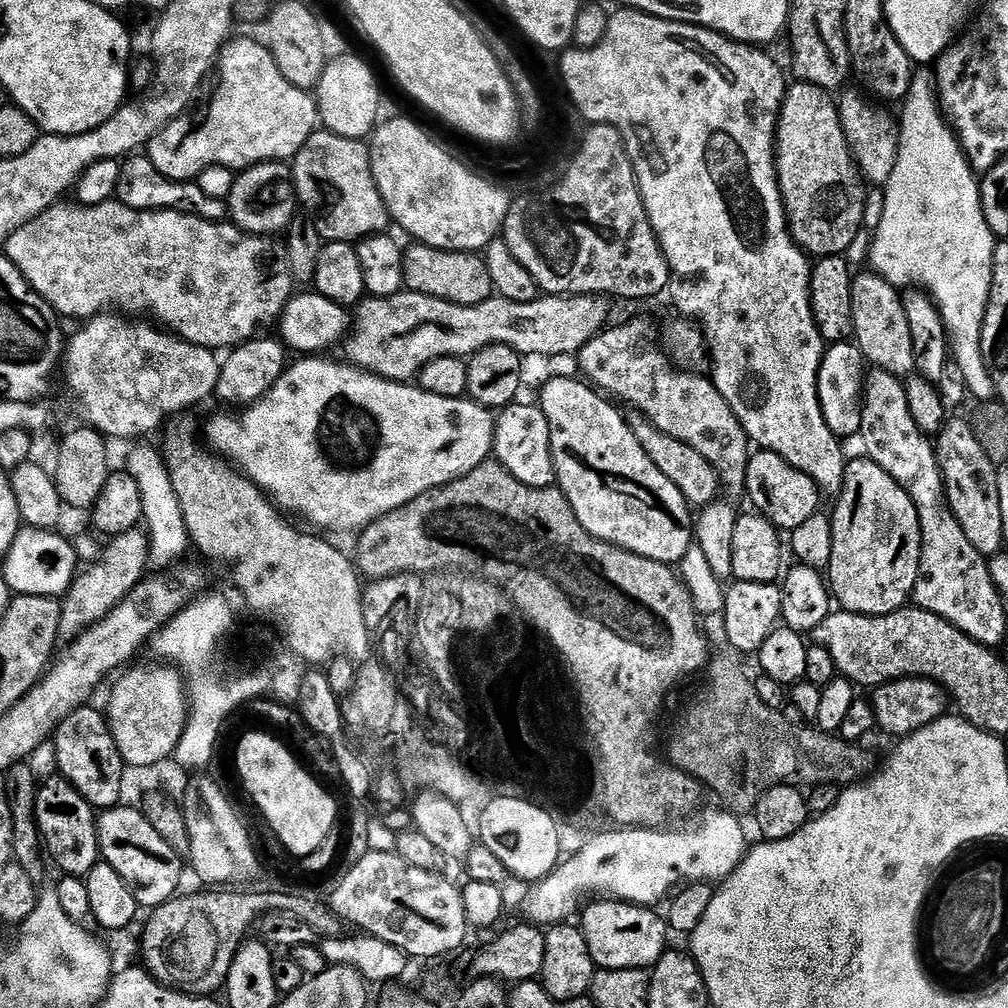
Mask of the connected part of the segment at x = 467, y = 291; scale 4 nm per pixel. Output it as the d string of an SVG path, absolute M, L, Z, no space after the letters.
M412 242L409 245L409 248L405 247L402 252L404 258L404 283L409 289L466 307L470 307L471 304L482 303L483 300L493 295L494 289L492 280L488 277L488 271L485 270L483 263L473 253L447 252L441 248L431 248L419 242Z

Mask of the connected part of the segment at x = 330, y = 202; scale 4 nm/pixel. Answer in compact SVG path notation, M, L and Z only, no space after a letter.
M327 130L319 131L313 131L309 135L308 141L301 146L290 164L290 183L299 207L308 211L307 219L324 242L359 242L366 236L383 233L387 229L384 227L390 224L390 217L372 178L369 145L364 140L351 140Z

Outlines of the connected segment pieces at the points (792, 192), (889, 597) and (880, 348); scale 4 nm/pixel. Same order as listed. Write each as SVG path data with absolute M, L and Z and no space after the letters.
M799 82L789 83L783 104L778 111L780 121L776 124L776 144L774 143L776 180L780 184L780 199L784 202L784 215L788 218L788 231L791 233L793 240L804 249L805 253L811 254L816 258L839 256L847 253L847 248L855 242L856 235L860 232L860 223L864 220L864 188L866 188L866 184L857 171L857 166L852 160L851 154L848 152L846 138L843 136L843 131L840 128L837 105L834 103L833 97L830 98L828 96L831 95L825 89L818 86L810 86L809 84L801 84Z
M859 458L860 460L849 459L844 465L844 476L840 479L840 487L835 493L836 505L830 511L830 519L832 522L832 549L830 550L830 558L826 569L826 584L830 589L831 599L845 612L857 612L863 616L885 616L891 612L905 607L909 603L912 595L912 587L916 585L916 571L920 565L920 519L916 513L917 501L912 500L908 492L902 488L898 482L886 474L880 466L874 461L867 458Z
M865 270L861 276L857 275L852 282L852 327L851 331L856 332L855 347L859 355L865 361L869 360L876 369L884 374L891 374L899 378L904 378L908 371L914 368L914 353L912 348L911 330L907 324L906 314L903 310L902 296L897 289L886 283L881 277L871 270Z

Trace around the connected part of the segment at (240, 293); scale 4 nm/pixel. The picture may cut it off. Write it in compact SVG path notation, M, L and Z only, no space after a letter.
M115 198L108 199L103 204L90 204L87 206L75 206L76 208L49 207L47 211L34 218L29 224L24 224L11 237L6 245L6 255L9 262L28 281L32 291L49 304L53 312L61 317L73 316L79 322L87 322L101 315L107 304L117 304L128 312L153 312L161 325L167 326L179 339L197 344L203 348L213 350L231 349L233 346L241 345L245 341L253 339L257 335L256 327L264 324L267 320L275 321L284 310L284 303L288 297L293 295L293 277L289 275L285 267L285 261L278 258L276 252L267 243L263 236L249 234L241 231L231 222L217 222L214 220L203 220L200 216L191 216L188 212L139 212L130 210L130 206L121 204Z

